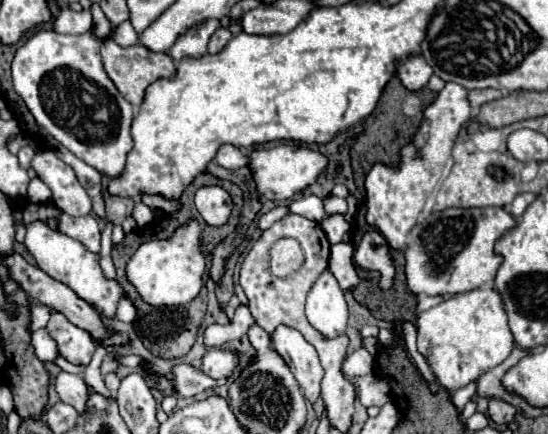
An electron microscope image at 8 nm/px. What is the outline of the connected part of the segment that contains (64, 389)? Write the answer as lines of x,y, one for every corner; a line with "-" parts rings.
59,372
55,376
55,390
61,398
61,402
71,404
77,412
85,412
85,402
87,402
87,384
81,376
75,374
67,374
67,372

